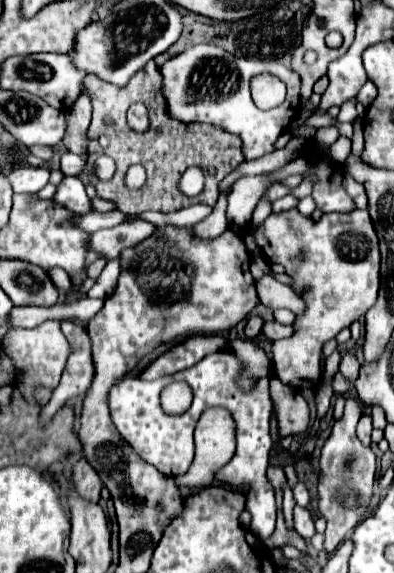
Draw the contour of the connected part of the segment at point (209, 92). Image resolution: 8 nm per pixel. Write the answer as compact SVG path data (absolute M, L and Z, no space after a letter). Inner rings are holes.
M202 42L202 44L186 48L178 56L164 62L160 72L164 76L162 92L168 102L170 114L182 122L198 120L198 122L220 126L232 134L238 134L244 142L242 150L248 160L272 152L276 138L290 126L290 120L296 116L296 112L300 108L300 98L298 98L300 78L294 70L282 66L276 60L234 56L228 50L224 50L216 44L210 44L210 42ZM258 72L274 72L276 76L280 76L286 82L288 94L284 100L284 112L262 112L254 106L254 102L250 98L248 82L250 82L250 76L254 76Z

